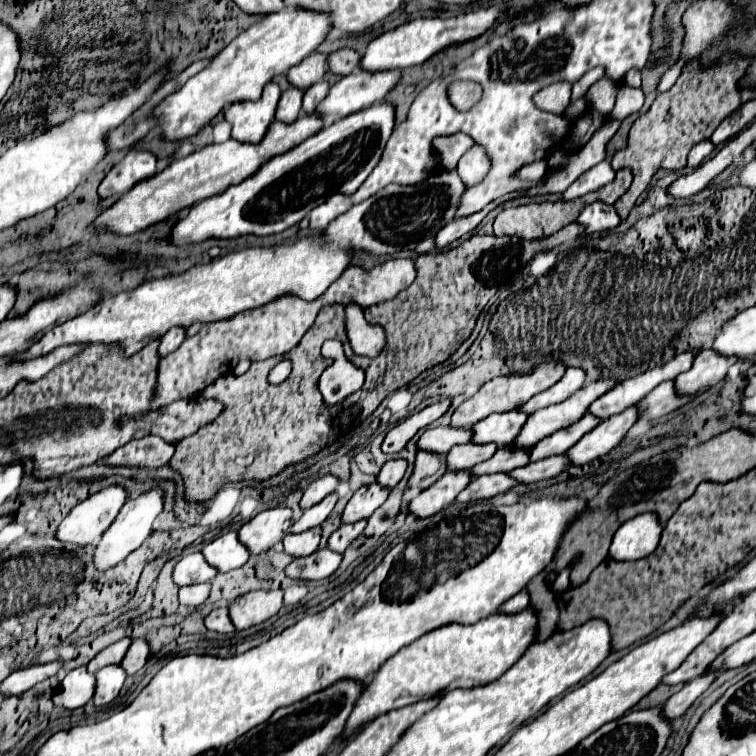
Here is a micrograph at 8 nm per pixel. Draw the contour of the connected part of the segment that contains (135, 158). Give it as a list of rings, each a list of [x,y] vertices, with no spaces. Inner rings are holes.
[[[130,150],[100,182],[100,198],[128,192],[134,184],[156,174],[156,156],[146,150]]]

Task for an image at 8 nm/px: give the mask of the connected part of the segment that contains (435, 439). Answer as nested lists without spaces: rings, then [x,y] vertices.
[[[438,426],[428,428],[418,440],[420,450],[432,450],[438,454],[448,454],[456,444],[468,444],[472,440],[470,428],[452,428],[452,426]]]

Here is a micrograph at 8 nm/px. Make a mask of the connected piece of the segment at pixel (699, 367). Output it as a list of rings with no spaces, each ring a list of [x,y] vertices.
[[[706,348],[704,352],[700,352],[692,364],[692,368],[684,374],[680,374],[676,378],[676,390],[678,394],[692,394],[692,392],[698,392],[700,388],[702,390],[708,390],[710,386],[718,384],[728,368],[732,364],[736,364],[740,358],[736,356],[722,356],[718,354],[716,350],[712,348]]]

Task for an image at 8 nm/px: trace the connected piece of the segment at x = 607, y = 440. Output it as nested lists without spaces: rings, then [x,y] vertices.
[[[630,406],[622,414],[610,416],[608,420],[602,420],[602,424],[588,432],[580,440],[580,444],[574,444],[566,456],[572,460],[572,464],[588,464],[596,458],[606,456],[612,448],[616,448],[624,440],[626,432],[636,424],[636,420],[638,420],[636,406]]]

